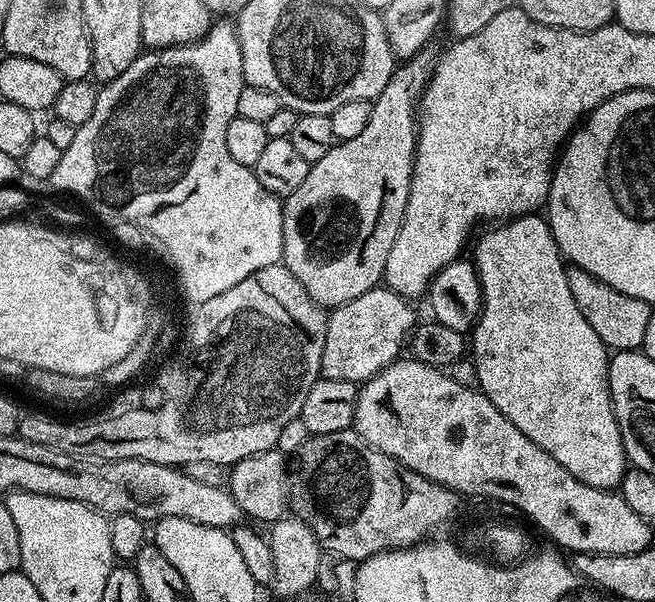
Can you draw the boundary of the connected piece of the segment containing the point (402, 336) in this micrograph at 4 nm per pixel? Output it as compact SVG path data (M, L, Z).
M365 295L333 317L323 362L325 375L332 379L363 382L372 379L401 355L400 347L403 344L405 347L414 324L408 317L409 309L405 301L395 295L376 295Z

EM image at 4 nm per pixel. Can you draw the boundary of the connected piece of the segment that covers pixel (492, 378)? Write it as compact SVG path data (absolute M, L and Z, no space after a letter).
M520 214L509 220L512 221L502 225L501 228L490 229L476 244L474 265L480 275L483 304L475 327L470 332L470 356L477 366L479 391L488 396L490 402L494 402L494 406L498 406L500 413L506 418L510 418L510 422L514 422L514 426L518 426L518 430L522 430L522 434L526 434L526 438L530 438L530 442L534 442L539 448L545 448L563 468L570 470L570 474L574 474L574 478L594 486L597 490L619 489L623 485L625 472L629 471L630 461L624 448L626 436L625 433L620 433L623 432L622 425L616 420L612 391L608 387L609 349L605 348L602 338L598 338L598 334L594 334L590 322L586 322L586 318L582 318L582 310L578 310L578 302L574 302L574 294L570 294L566 261L560 254L560 247L557 246L556 240L552 236L552 227L548 224L547 219L540 214Z

